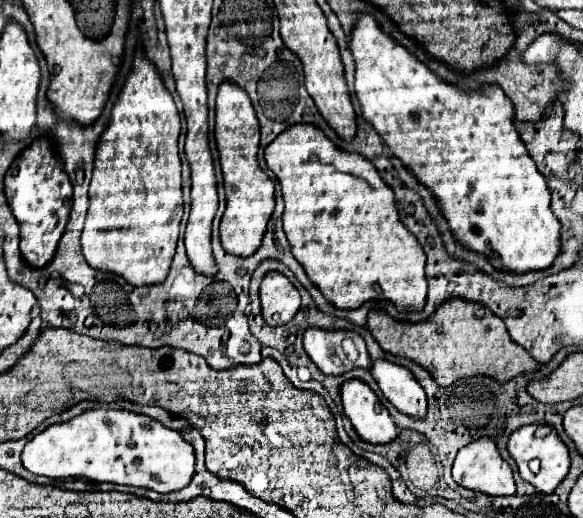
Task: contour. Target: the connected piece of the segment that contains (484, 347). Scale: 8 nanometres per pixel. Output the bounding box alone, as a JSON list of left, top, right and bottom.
[368,298,540,386]

